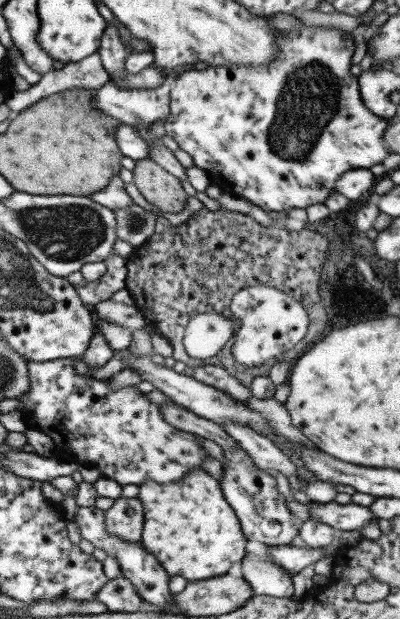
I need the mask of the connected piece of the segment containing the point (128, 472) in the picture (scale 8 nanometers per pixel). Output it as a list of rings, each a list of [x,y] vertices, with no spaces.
[[[74,357],[44,362],[27,361],[26,373],[28,373],[28,383],[30,383],[30,388],[28,388],[28,392],[24,392],[20,398],[16,398],[20,403],[18,411],[24,418],[26,427],[38,431],[47,437],[50,437],[54,443],[55,453],[63,460],[68,460],[69,462],[72,461],[76,464],[82,464],[86,466],[94,466],[98,468],[98,471],[102,476],[101,478],[114,480],[123,487],[124,485],[138,486],[144,480],[150,480],[152,482],[156,482],[157,484],[175,482],[176,480],[179,480],[186,473],[186,471],[190,469],[200,469],[200,462],[206,458],[210,458],[210,456],[208,456],[201,448],[199,448],[197,443],[192,438],[192,435],[180,430],[175,430],[170,424],[162,420],[159,414],[159,406],[157,404],[152,404],[152,402],[150,402],[150,400],[148,400],[144,394],[138,392],[136,384],[132,384],[132,386],[124,386],[124,388],[120,388],[120,390],[114,390],[114,392],[110,392],[102,380],[88,378],[88,376],[84,376],[84,374],[80,375],[75,373],[75,363],[76,361],[74,361]]]

